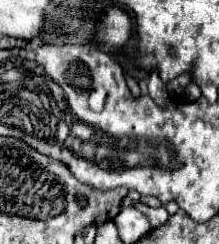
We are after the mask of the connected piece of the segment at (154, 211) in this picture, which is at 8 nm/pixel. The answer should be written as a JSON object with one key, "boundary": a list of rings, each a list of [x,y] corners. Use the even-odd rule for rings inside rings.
{"boundary":[[[136,201],[133,206],[143,214],[147,214],[147,216],[149,216],[149,220],[151,220],[151,226],[153,226],[153,228],[157,228],[157,226],[161,226],[161,224],[169,222],[169,218],[171,218],[171,214],[165,210],[165,206],[151,207],[141,201]]]}

